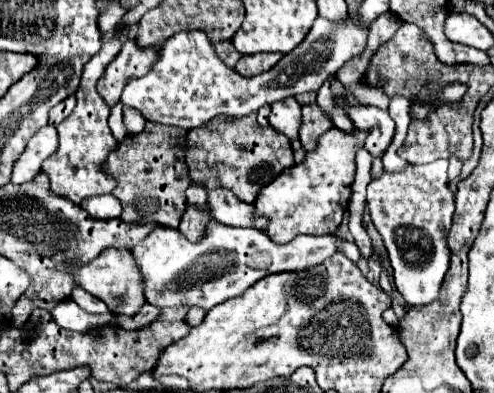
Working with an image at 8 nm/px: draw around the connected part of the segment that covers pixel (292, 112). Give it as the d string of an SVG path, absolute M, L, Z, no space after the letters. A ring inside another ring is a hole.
M286 98L284 102L274 102L270 112L270 126L288 138L298 138L300 128L300 104L296 98Z

